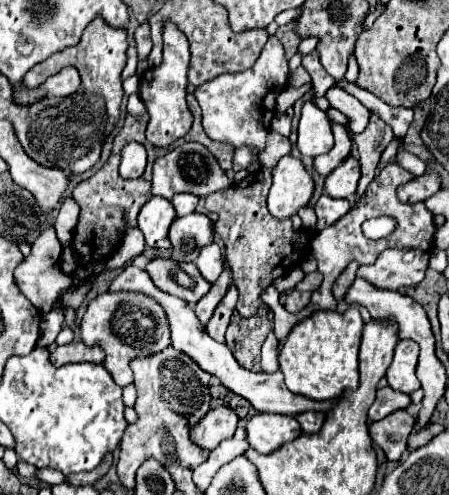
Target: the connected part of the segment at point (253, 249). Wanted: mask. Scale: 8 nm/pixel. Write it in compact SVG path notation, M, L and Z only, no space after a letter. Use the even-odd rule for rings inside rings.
M271 132L267 135L266 148L258 155L258 161L261 162L261 168L255 172L255 177L247 176L247 181L240 181L239 184L233 184L231 188L225 188L221 192L213 192L205 198L205 208L209 212L217 212L219 220L215 222L215 232L217 236L223 240L225 244L225 258L227 264L233 272L233 286L239 290L239 300L237 300L237 312L241 316L253 316L257 312L259 306L263 306L261 302L261 292L279 276L289 274L301 260L305 260L309 256L309 242L315 236L309 230L295 230L291 220L277 220L273 218L267 210L267 192L271 187L271 170L275 167L277 162L291 151L291 144L288 138Z

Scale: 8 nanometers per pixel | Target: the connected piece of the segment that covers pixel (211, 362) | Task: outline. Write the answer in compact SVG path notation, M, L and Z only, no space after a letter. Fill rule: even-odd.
M125 266L123 270L123 276L117 276L113 282L111 282L111 292L119 292L119 290L139 290L139 292L145 292L149 296L153 296L155 300L161 302L161 306L165 308L167 312L167 320L169 320L169 326L171 326L171 344L173 348L177 348L179 352L187 352L187 356L191 360L195 360L199 364L201 370L209 372L211 376L219 378L221 384L225 388L229 388L231 392L235 392L237 396L245 398L251 402L251 406L259 412L273 412L273 414L289 414L289 416L295 416L295 414L301 414L301 412L307 412L307 410L319 410L319 412L325 412L329 410L331 402L315 402L315 400L305 400L305 396L295 396L291 394L285 384L283 384L283 374L277 370L273 374L267 374L267 372L249 372L245 368L241 368L237 364L237 360L233 358L233 354L229 352L229 348L225 344L219 344L215 342L207 332L205 332L205 326L197 320L195 312L191 310L191 306L187 302L183 302L181 298L175 298L175 296L169 296L165 292L161 292L159 288L153 286L153 282L149 280L149 274L145 270L139 270L135 266Z

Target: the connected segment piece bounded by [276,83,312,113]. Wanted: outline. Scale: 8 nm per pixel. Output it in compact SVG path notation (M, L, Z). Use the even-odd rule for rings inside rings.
M312 83L304 84L299 88L287 87L279 93L276 100L276 111L285 113L289 107L292 107L295 102L301 98L312 88Z

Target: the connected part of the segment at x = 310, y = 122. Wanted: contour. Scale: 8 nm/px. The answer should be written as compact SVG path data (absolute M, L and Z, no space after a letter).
M311 100L303 104L297 148L303 156L311 156L311 158L325 154L333 148L333 132L331 132L329 116L321 112Z

